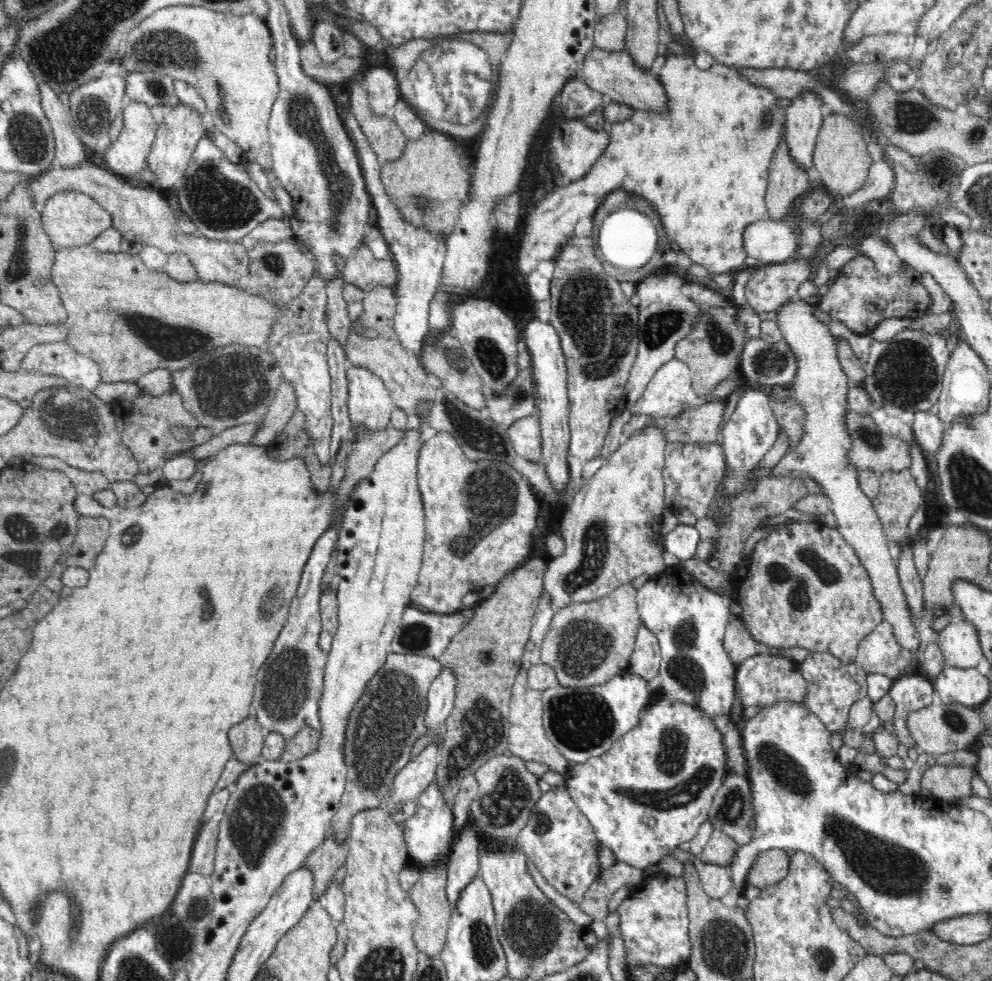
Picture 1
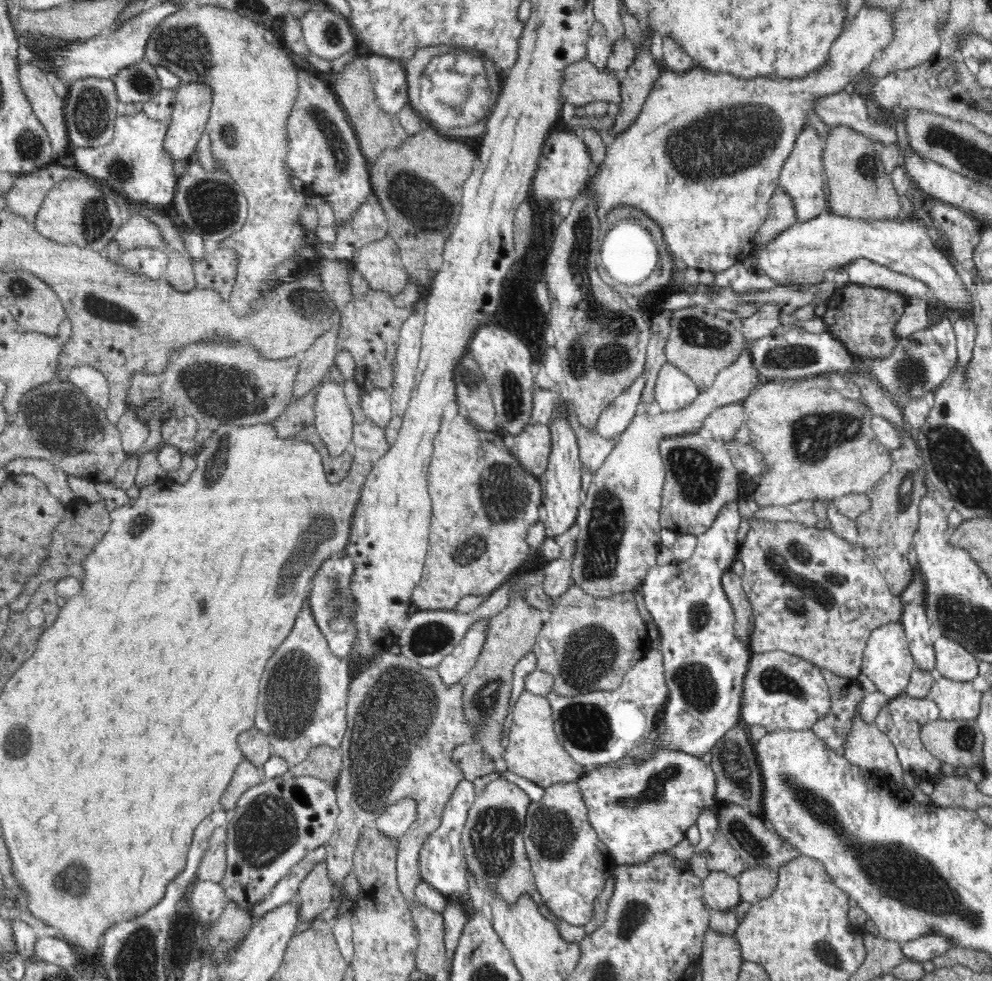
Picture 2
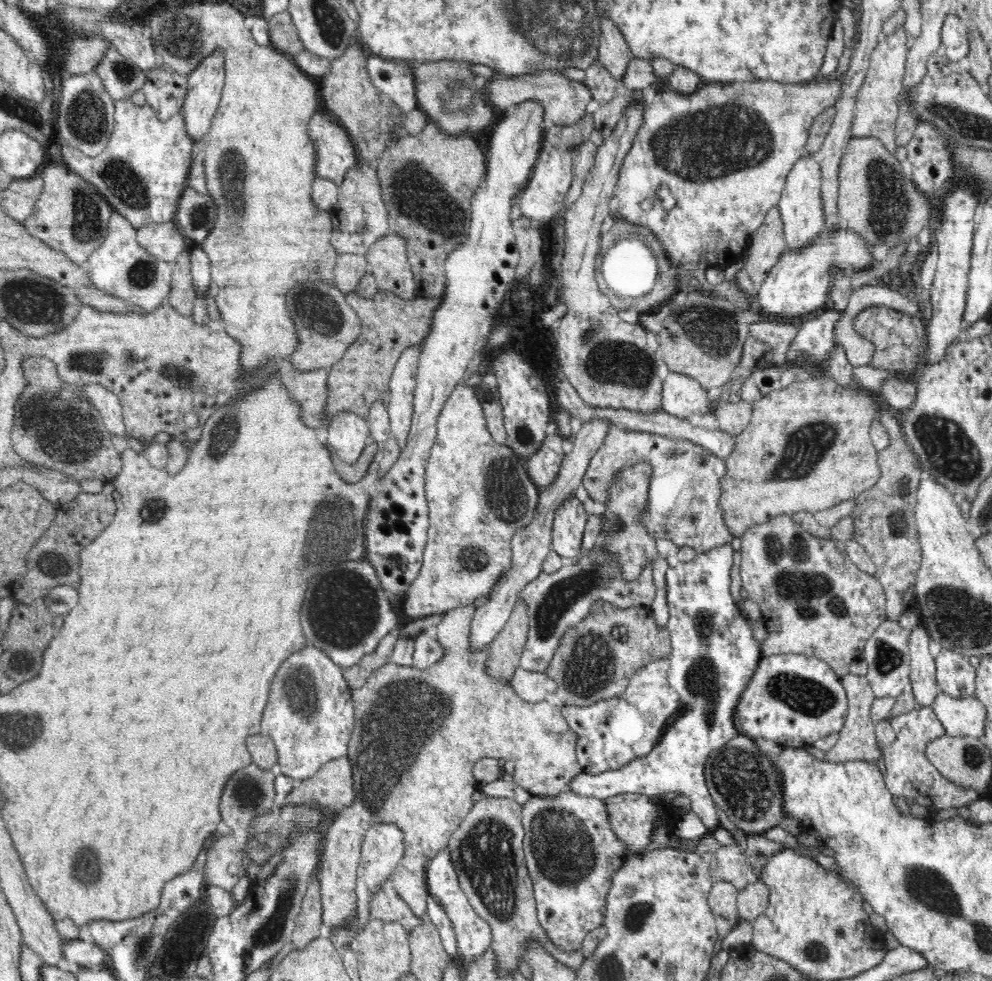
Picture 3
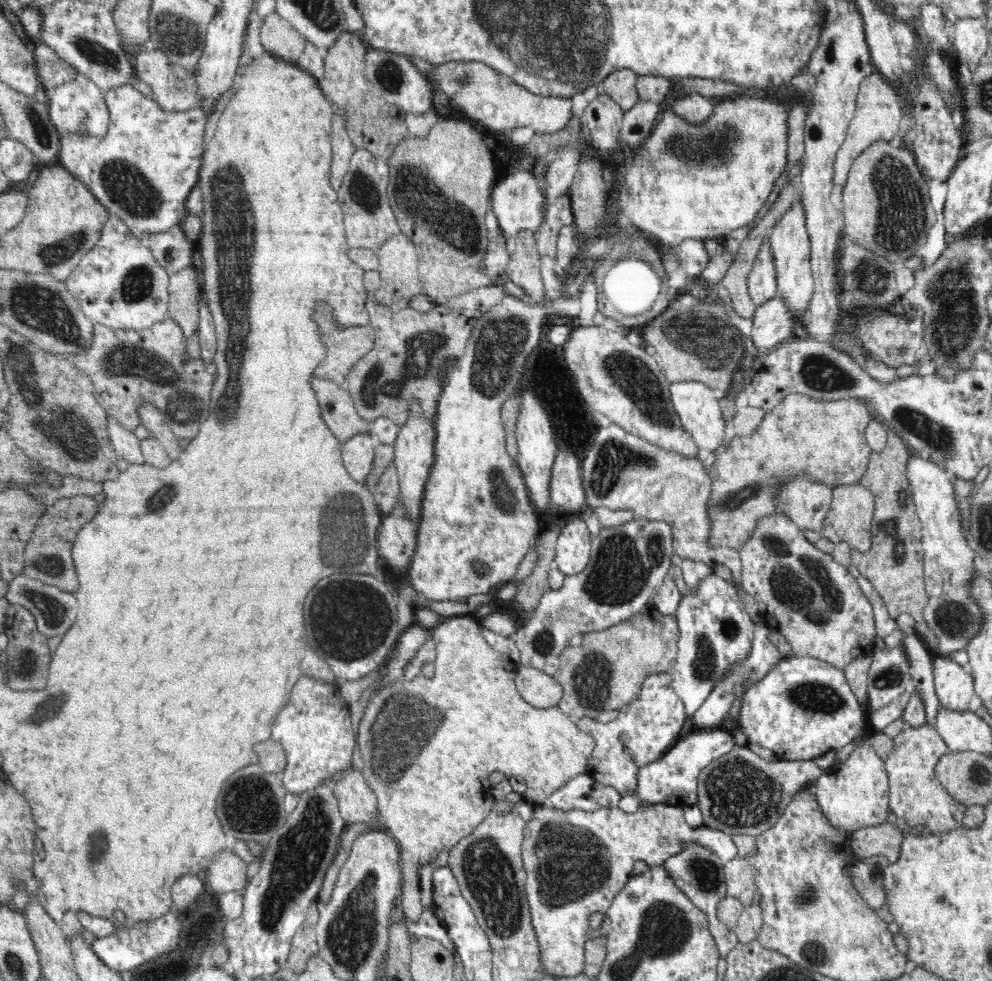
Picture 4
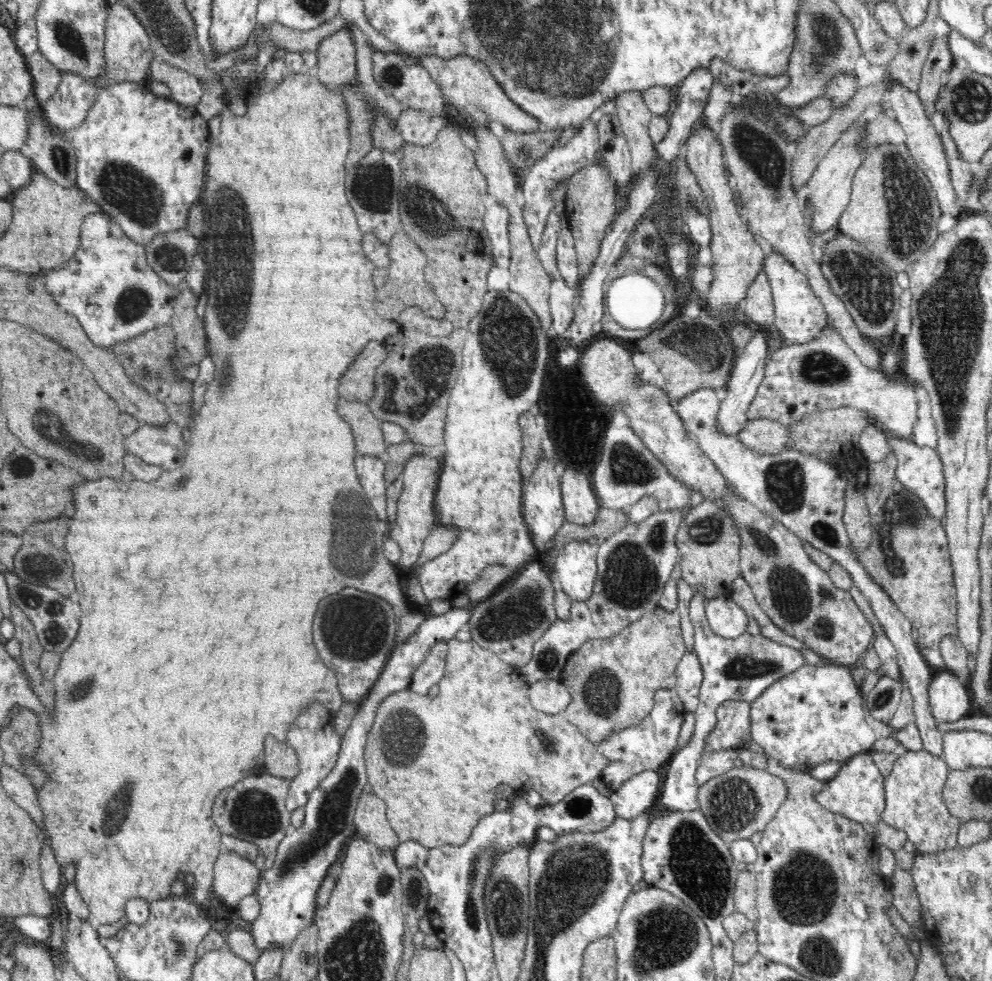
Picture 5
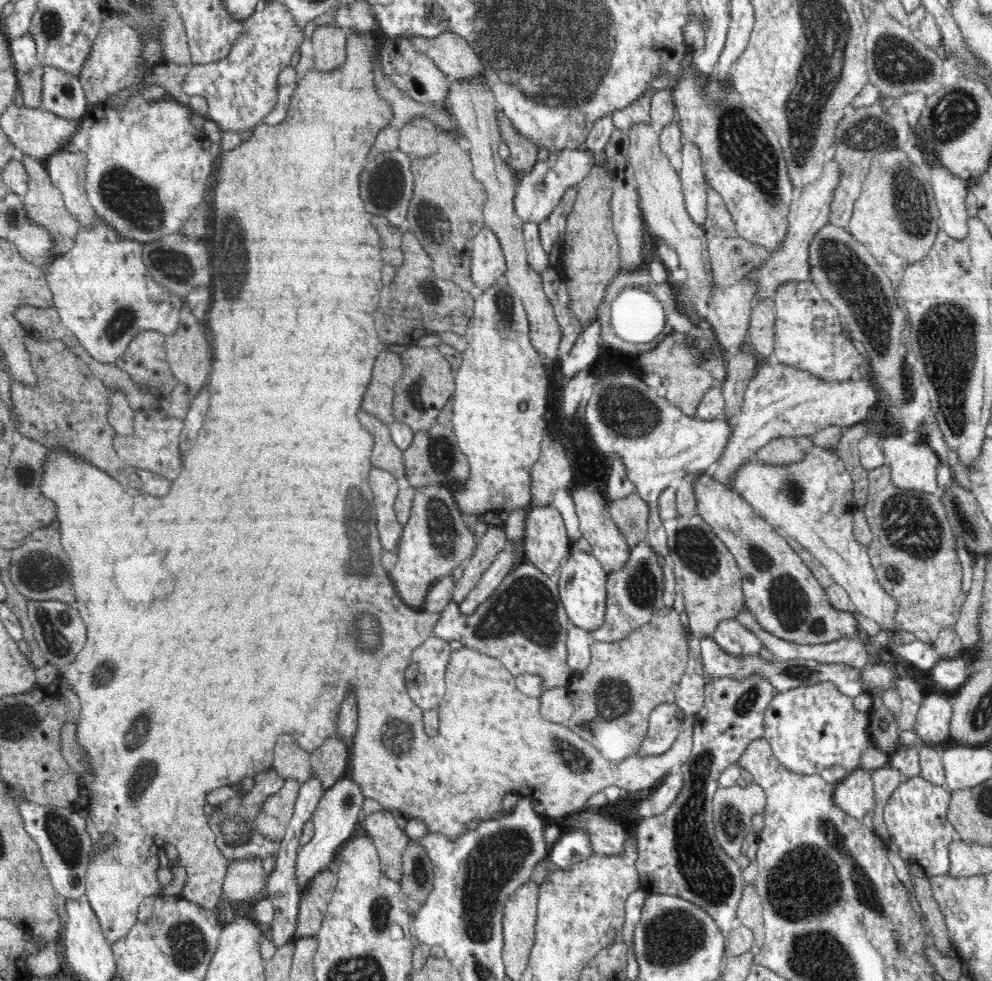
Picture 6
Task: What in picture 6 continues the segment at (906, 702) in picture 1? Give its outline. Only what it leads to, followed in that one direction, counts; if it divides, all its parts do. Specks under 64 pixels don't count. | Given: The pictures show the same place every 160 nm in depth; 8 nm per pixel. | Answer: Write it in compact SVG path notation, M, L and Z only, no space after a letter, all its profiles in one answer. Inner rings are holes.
M916 774L912 778L906 777L884 806L882 815L889 840L900 849L899 856L910 869L910 875L932 879L949 870L950 843L957 838L955 828L947 819L950 794L947 788L928 782L921 774Z

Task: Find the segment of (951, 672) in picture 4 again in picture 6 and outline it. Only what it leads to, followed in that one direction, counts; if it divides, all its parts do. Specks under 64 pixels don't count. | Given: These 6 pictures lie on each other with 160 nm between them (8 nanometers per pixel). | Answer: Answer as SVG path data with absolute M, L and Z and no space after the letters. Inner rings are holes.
M946 692L925 693L918 711L915 731L926 745L947 742L954 696Z

